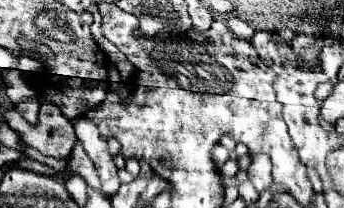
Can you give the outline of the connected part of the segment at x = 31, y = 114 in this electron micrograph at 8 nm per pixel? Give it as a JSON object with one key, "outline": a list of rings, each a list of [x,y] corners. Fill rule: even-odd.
{"outline":[[[26,100],[26,102],[20,102],[16,104],[16,110],[28,120],[28,122],[36,122],[36,116],[38,116],[38,102],[32,102],[32,100]]]}

